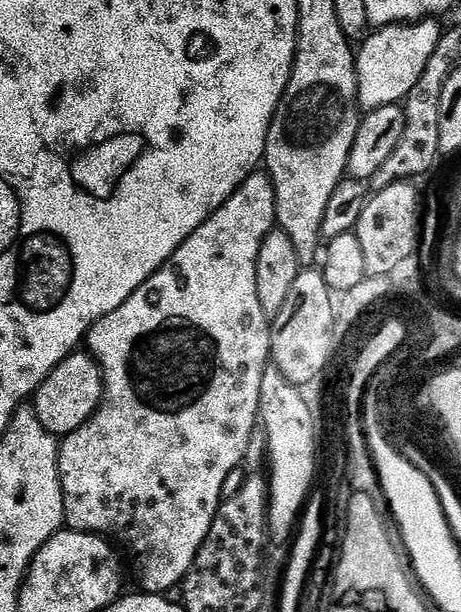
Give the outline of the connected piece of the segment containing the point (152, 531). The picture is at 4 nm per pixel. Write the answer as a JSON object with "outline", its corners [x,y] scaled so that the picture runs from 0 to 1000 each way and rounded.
{"outline":[[[573,284],[538,288],[527,304],[453,359],[438,363],[438,369],[377,408],[373,420],[330,453],[308,461],[256,507],[217,521],[187,551],[189,574],[208,583],[208,593],[226,609],[226,650],[217,668],[187,691],[128,721],[139,848],[158,869],[206,869],[234,879],[260,876],[262,886],[278,889],[280,899],[295,907],[295,935],[315,969],[364,971],[380,954],[384,959],[397,949],[438,886],[447,886],[447,873],[456,873],[456,859],[488,809],[486,789],[495,776],[527,755],[555,699],[560,706],[568,611],[581,603],[590,580],[590,531],[568,507],[568,493],[560,493],[560,408],[568,408],[568,395],[577,382],[594,376],[597,366],[599,314],[588,292]]]}

